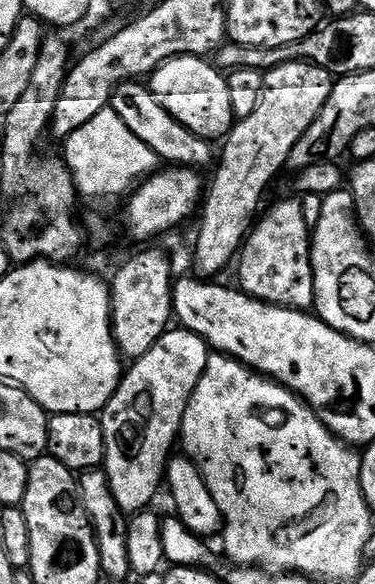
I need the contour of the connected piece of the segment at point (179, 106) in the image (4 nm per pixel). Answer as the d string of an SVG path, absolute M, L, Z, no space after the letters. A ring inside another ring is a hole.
M182 55L169 58L150 74L149 88L161 107L165 107L169 115L173 115L173 119L189 127L189 131L193 131L198 137L206 137L212 143L226 138L237 120L233 103L229 103L226 76L202 56Z

